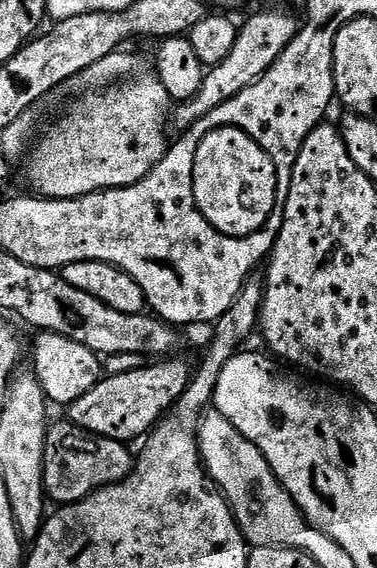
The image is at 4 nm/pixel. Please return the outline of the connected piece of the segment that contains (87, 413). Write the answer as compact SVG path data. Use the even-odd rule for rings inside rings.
M166 357L151 362L154 363L151 367L134 367L119 375L107 374L98 380L96 386L69 404L69 422L104 437L123 441L141 440L158 426L159 419L178 402L184 389L188 389L192 367L178 358Z

